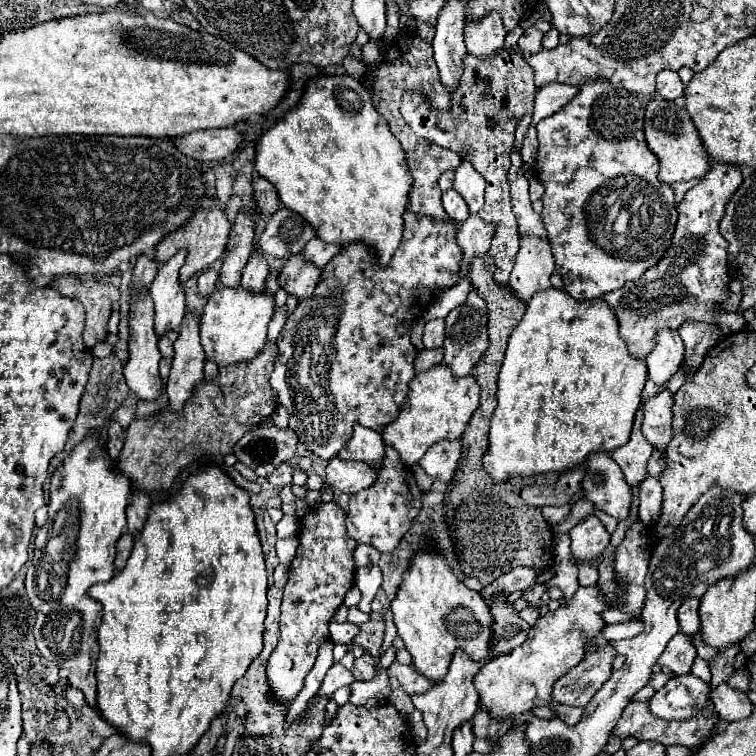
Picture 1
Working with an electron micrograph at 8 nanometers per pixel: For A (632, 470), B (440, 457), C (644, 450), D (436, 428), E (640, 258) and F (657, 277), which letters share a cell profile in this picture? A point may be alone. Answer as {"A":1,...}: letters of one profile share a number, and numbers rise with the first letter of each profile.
{"A":1,"B":2,"C":1,"D":3,"E":4,"F":5}

